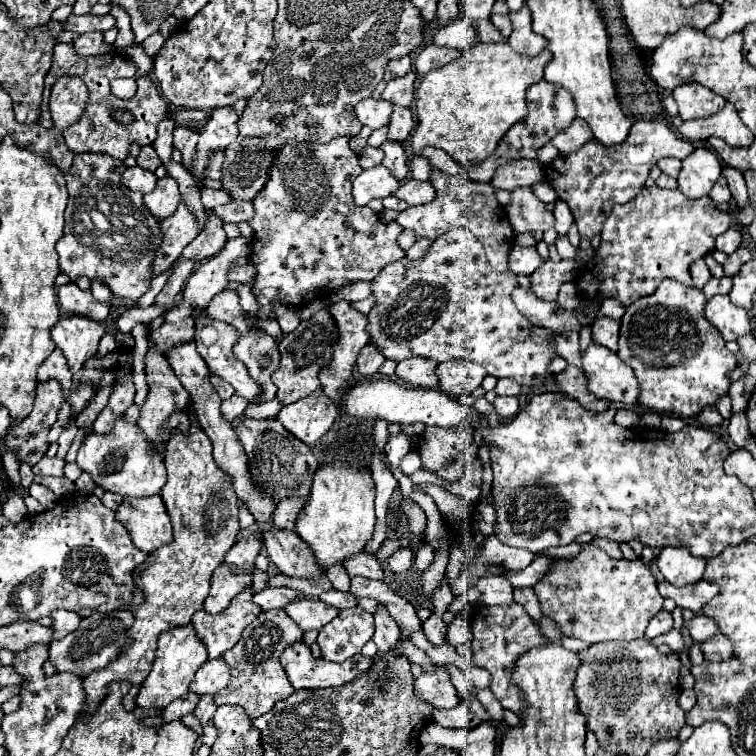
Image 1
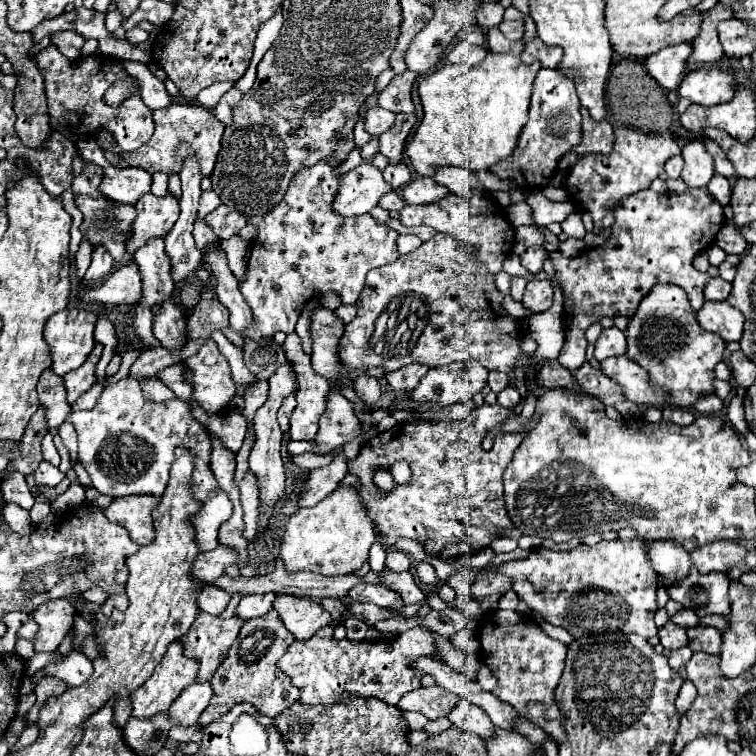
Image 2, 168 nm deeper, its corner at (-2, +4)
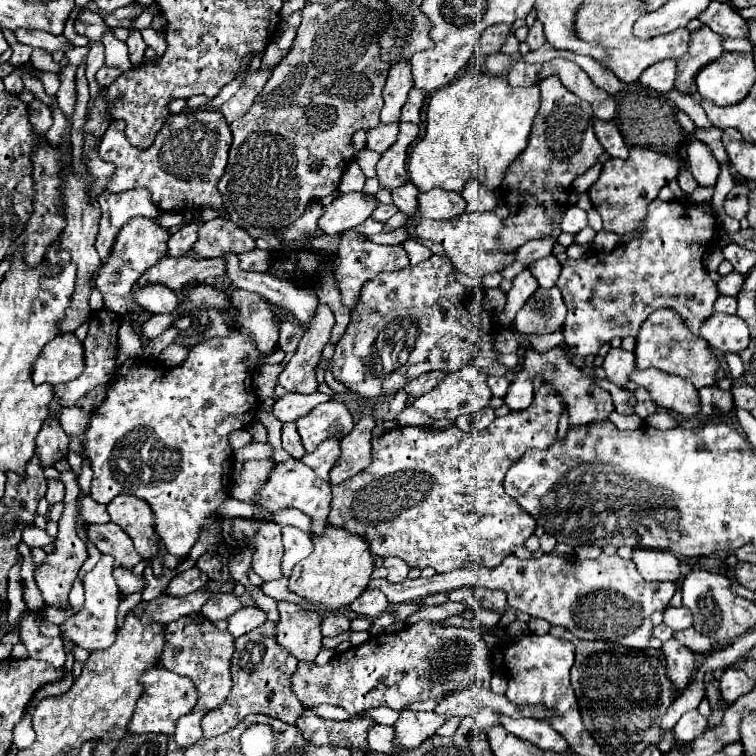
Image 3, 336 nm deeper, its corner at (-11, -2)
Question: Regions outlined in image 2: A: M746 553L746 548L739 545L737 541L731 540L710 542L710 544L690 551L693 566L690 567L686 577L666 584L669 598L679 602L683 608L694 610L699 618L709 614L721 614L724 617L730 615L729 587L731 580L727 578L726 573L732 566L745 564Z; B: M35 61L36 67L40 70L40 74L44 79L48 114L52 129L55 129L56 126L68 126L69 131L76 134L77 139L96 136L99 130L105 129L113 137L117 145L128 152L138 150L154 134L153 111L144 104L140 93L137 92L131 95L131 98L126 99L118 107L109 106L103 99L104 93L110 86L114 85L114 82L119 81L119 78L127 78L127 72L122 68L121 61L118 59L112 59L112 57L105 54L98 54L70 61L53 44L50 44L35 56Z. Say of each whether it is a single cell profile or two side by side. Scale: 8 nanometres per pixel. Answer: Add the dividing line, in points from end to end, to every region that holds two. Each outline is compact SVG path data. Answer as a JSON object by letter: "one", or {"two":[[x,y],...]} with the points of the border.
{"A":{"two":[[693,564],[701,573],[708,573],[713,570],[725,573]]},"B":"one"}

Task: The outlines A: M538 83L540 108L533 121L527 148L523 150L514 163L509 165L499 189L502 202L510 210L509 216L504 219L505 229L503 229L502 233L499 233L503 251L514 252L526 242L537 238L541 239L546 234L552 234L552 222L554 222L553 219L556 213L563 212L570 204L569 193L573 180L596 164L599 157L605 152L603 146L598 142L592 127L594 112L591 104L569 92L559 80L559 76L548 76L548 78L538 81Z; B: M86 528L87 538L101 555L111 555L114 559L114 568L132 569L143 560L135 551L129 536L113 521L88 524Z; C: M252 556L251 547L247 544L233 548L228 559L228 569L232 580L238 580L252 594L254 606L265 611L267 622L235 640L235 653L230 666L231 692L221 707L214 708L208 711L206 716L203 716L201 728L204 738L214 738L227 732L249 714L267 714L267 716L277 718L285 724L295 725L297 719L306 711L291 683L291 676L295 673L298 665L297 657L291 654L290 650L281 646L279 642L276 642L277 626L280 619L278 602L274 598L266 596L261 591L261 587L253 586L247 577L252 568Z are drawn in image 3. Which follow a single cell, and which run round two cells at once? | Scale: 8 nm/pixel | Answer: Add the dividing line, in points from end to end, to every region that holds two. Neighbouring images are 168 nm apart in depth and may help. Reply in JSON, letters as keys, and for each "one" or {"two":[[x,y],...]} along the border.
{"A":"one","B":"one","C":"one"}

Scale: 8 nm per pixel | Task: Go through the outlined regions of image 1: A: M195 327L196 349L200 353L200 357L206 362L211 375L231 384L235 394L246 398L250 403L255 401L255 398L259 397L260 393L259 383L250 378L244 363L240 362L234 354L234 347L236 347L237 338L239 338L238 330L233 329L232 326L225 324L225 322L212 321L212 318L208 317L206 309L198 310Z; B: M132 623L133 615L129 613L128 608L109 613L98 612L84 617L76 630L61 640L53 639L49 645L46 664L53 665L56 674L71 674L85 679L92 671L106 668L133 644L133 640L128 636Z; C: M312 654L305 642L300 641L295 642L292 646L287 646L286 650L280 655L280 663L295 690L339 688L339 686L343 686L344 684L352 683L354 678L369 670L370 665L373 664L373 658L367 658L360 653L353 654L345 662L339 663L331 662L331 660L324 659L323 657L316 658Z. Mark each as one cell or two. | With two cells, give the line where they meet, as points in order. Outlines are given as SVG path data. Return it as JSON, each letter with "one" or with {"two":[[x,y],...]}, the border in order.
{"A":"one","B":"one","C":"one"}

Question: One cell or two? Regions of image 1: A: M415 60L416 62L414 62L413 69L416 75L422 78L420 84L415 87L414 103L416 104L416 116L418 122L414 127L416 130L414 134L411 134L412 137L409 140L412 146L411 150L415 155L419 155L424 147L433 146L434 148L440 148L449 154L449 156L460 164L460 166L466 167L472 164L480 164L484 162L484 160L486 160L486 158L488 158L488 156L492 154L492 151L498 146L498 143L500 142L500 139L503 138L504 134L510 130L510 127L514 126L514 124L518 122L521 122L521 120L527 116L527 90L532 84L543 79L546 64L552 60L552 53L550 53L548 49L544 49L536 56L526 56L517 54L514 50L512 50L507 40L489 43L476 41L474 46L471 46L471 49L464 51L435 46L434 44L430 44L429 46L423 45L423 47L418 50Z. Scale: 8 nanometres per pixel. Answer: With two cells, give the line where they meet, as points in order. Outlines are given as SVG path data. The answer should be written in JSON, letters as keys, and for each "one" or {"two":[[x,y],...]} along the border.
{"A":{"two":[[462,51],[453,60],[428,71],[422,77]]}}

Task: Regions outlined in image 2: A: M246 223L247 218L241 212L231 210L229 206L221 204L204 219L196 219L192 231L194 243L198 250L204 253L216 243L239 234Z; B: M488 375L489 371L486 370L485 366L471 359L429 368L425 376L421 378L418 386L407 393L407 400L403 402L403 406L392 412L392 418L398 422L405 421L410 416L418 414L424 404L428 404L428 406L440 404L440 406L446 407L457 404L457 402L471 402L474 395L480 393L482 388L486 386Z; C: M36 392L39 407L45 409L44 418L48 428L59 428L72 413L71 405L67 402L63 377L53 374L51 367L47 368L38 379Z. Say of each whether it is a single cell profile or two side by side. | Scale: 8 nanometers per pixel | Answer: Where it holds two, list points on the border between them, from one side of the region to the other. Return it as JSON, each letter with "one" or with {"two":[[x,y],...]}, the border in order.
{"A":{"two":[[203,219],[211,230],[219,241]]},"B":"one","C":"one"}

